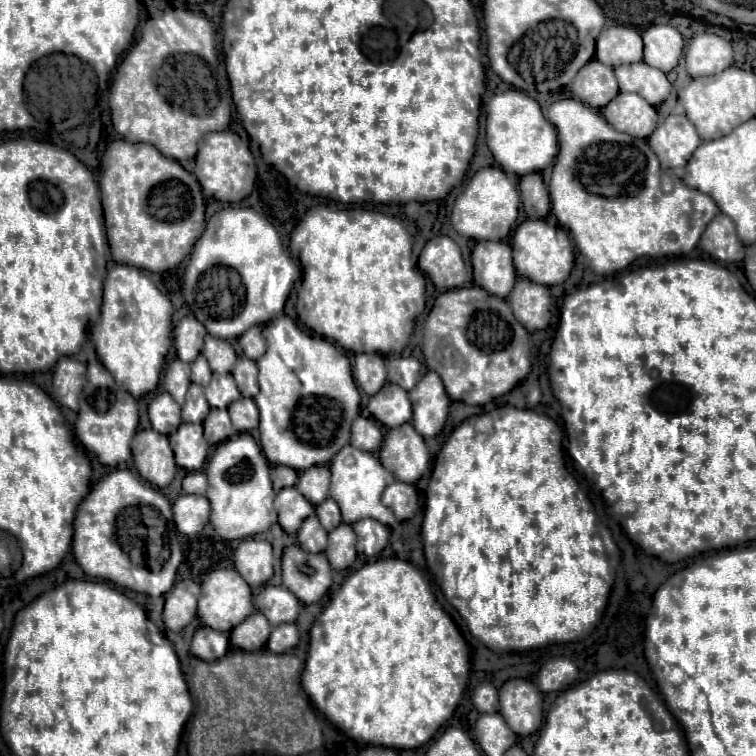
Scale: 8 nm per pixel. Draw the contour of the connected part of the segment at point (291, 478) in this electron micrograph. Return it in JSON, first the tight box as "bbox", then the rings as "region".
{"bbox":[272,466,298,490],"region":[[[274,466],[272,468],[272,482],[274,482],[274,490],[282,490],[286,486],[294,486],[298,480],[296,470],[292,468],[284,468],[284,466]]]}

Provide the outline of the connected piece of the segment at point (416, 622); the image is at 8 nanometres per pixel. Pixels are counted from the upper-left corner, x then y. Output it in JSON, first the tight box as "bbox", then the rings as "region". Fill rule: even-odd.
{"bbox":[302,558,470,750],"region":[[[382,558],[382,560],[366,564],[360,570],[352,572],[344,580],[344,584],[340,586],[338,594],[332,598],[332,602],[316,618],[316,622],[314,622],[314,626],[310,630],[310,650],[308,650],[308,658],[306,658],[306,668],[302,672],[302,686],[304,686],[306,694],[310,696],[310,700],[314,702],[314,706],[336,728],[340,728],[346,736],[350,736],[354,740],[360,740],[364,744],[374,744],[374,746],[384,746],[384,748],[396,748],[396,750],[412,750],[412,748],[418,748],[418,746],[422,746],[422,744],[426,744],[426,742],[432,740],[436,736],[436,733],[439,732],[439,729],[452,718],[458,702],[460,702],[465,693],[470,670],[469,645],[450,615],[444,612],[442,606],[436,602],[432,590],[428,588],[428,584],[422,578],[422,574],[418,572],[418,568],[412,566],[406,560]]]}

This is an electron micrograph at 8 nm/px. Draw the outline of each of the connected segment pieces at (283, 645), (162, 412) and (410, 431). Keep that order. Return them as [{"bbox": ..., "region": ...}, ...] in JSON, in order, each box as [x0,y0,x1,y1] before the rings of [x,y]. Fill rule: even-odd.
[{"bbox":[268,624,298,652],"region":[[[280,624],[272,628],[272,634],[268,638],[268,650],[270,652],[286,652],[298,644],[298,626],[296,624]]]},{"bbox":[148,392,182,434],"region":[[[168,392],[156,394],[154,400],[148,406],[152,428],[156,432],[160,432],[160,434],[172,434],[172,432],[176,432],[176,428],[182,424],[180,410],[182,408],[176,404],[176,400]]]},{"bbox":[380,422,430,484],"region":[[[408,422],[388,430],[380,450],[380,462],[398,480],[416,484],[430,466],[430,452],[424,438]]]}]

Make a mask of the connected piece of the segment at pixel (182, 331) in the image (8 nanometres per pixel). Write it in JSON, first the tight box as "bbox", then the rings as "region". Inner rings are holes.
{"bbox":[174,316,206,364],"region":[[[194,316],[182,318],[174,326],[174,346],[178,358],[188,364],[196,360],[196,356],[202,352],[204,336],[206,336],[206,328]]]}

